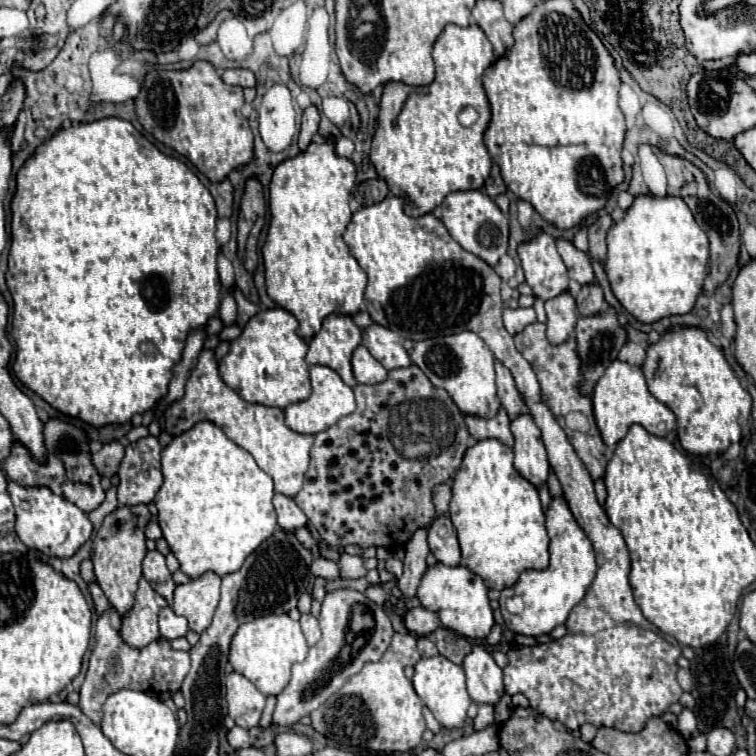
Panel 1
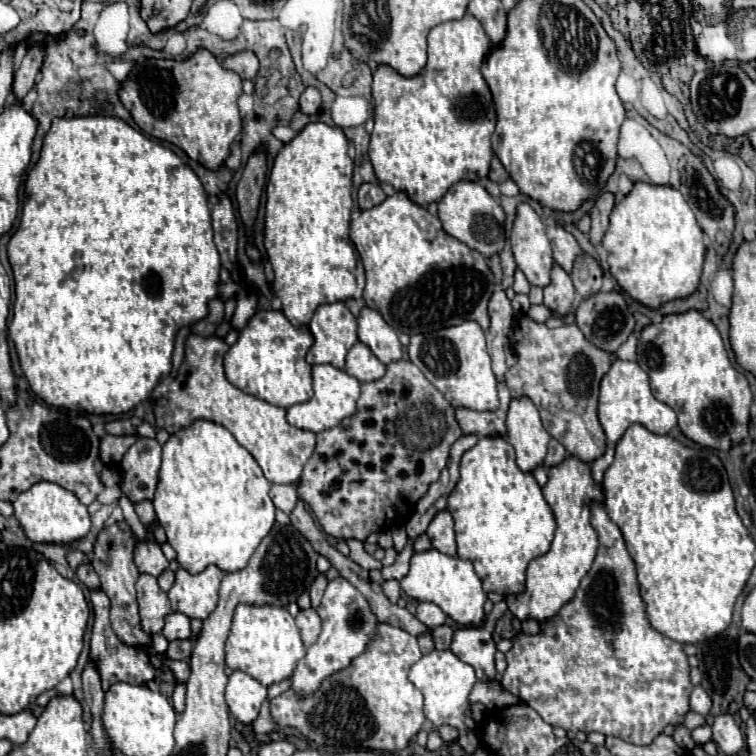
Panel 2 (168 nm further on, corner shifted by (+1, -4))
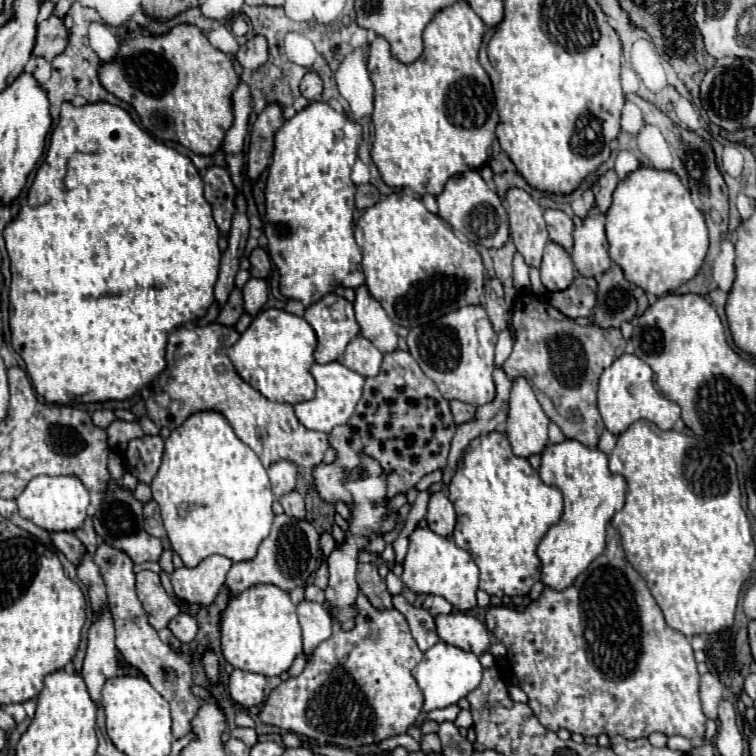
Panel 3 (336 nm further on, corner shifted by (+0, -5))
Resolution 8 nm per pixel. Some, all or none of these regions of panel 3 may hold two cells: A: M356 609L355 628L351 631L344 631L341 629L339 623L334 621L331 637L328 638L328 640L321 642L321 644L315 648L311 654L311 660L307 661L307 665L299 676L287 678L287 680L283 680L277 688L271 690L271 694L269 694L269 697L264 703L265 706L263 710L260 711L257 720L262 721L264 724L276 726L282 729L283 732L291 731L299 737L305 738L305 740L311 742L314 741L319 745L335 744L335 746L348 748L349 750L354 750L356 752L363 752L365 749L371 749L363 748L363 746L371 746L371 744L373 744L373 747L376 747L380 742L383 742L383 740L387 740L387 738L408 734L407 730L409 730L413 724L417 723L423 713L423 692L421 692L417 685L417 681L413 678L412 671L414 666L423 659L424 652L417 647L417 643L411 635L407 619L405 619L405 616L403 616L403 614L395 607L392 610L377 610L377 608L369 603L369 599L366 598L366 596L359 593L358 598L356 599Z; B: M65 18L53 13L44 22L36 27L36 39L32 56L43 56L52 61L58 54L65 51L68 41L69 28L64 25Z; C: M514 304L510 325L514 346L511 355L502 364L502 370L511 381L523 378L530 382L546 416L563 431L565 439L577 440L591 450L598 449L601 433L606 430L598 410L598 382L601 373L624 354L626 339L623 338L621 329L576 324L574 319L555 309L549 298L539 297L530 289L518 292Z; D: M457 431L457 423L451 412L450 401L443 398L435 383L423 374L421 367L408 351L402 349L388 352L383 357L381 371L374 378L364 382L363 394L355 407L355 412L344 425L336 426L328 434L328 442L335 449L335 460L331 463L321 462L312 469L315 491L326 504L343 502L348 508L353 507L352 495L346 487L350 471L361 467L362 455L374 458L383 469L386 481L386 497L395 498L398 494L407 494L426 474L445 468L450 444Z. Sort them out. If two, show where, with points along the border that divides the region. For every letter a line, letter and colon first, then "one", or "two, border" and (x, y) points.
A: one
B: one
C: one
D: one

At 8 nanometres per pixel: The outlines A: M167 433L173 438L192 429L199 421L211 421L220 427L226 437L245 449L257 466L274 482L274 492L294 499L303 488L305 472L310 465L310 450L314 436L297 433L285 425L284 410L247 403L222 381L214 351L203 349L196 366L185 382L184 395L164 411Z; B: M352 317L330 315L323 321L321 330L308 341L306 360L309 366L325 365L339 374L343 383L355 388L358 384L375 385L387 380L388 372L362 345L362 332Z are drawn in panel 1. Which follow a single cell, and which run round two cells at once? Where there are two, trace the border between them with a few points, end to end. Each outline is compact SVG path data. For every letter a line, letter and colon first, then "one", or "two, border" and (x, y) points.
A: one
B: two, border (361, 345), (352, 353), (350, 358), (352, 374), (357, 384)

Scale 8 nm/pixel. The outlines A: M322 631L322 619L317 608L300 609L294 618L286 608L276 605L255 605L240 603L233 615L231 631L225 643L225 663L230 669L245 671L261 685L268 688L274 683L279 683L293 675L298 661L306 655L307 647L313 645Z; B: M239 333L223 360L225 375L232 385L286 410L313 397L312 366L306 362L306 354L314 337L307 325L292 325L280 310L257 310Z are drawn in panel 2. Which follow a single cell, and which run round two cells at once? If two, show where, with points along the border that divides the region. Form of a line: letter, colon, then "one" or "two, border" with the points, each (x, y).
A: two, border (295, 618), (294, 622), (299, 630), (301, 642), (306, 647)
B: one

